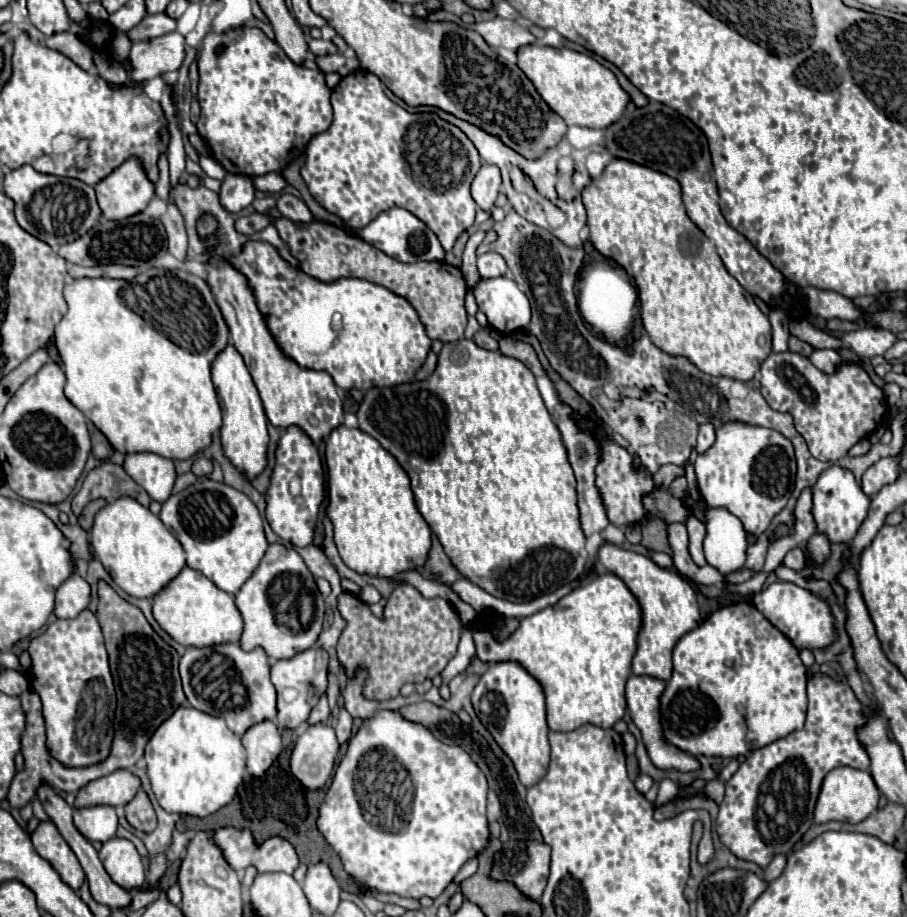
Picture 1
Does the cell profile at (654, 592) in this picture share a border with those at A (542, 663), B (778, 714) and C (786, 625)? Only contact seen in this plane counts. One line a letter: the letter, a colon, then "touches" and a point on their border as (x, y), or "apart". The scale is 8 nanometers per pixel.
A: touches (640, 611)
B: touches (676, 644)
C: apart

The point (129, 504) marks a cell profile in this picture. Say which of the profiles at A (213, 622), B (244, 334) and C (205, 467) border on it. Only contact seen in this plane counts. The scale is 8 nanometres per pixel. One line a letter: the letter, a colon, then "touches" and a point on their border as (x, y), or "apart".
A: touches (168, 582)
B: apart
C: apart

